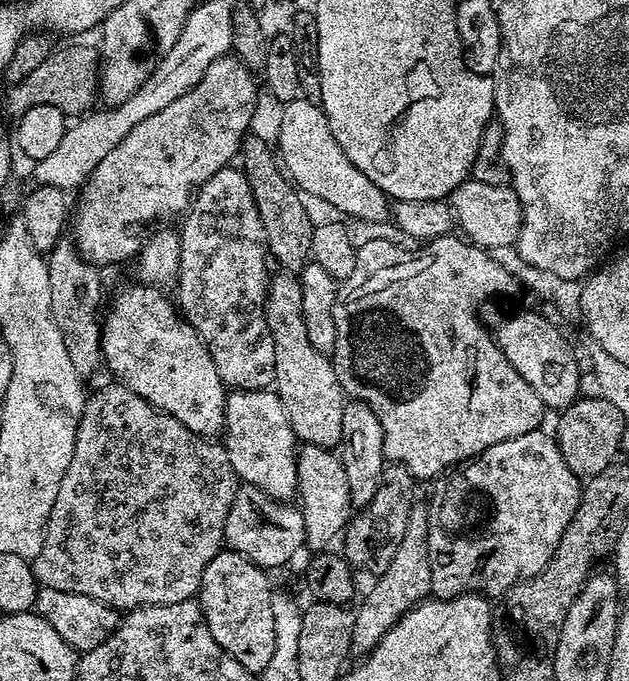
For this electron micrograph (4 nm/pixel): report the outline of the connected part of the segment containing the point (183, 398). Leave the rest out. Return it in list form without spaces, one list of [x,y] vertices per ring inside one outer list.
[[[135,282],[124,288],[112,300],[112,309],[103,313],[100,330],[100,355],[103,363],[113,372],[115,379],[124,384],[134,394],[138,394],[146,402],[150,402],[158,410],[178,418],[194,434],[215,437],[224,426],[224,398],[226,385],[214,366],[214,358],[210,358],[204,340],[188,321],[174,307],[173,301],[163,296],[159,287]]]

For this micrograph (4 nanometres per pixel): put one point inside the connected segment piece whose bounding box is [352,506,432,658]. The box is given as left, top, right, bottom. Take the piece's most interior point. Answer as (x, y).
(406, 582)

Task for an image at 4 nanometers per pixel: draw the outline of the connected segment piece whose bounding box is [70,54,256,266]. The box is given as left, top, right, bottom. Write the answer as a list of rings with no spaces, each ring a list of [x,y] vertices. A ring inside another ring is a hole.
[[[229,54],[218,58],[210,66],[210,70],[206,70],[206,74],[202,74],[198,86],[194,86],[186,94],[182,94],[182,98],[170,102],[170,106],[166,106],[166,110],[158,110],[158,114],[150,114],[150,118],[138,122],[138,126],[134,126],[134,130],[130,130],[130,134],[126,134],[126,138],[122,138],[120,145],[114,150],[110,150],[110,154],[106,154],[106,158],[102,158],[102,162],[98,162],[98,166],[79,189],[80,197],[74,200],[74,215],[70,220],[70,232],[72,228],[73,234],[76,235],[74,247],[85,263],[101,266],[100,264],[116,264],[119,260],[126,259],[128,248],[126,245],[120,244],[120,231],[123,228],[128,228],[131,224],[148,224],[151,220],[158,219],[159,216],[178,215],[177,217],[179,217],[181,214],[187,213],[194,199],[194,193],[214,174],[218,174],[218,170],[229,167],[237,159],[238,153],[241,151],[241,141],[245,139],[246,133],[249,131],[247,128],[252,124],[252,115],[256,112],[256,80],[251,75],[255,76],[245,67],[239,56]]]

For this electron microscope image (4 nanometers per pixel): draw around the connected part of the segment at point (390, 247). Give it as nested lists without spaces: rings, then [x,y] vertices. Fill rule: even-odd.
[[[456,234],[439,236],[437,240],[427,241],[417,252],[407,252],[404,248],[399,248],[396,244],[391,244],[388,240],[375,240],[369,238],[357,247],[356,269],[354,274],[350,274],[348,280],[343,281],[337,287],[336,301],[332,307],[332,317],[334,318],[334,350],[330,353],[334,374],[337,375],[338,382],[345,397],[361,400],[374,414],[378,414],[378,422],[382,422],[382,434],[384,435],[384,455],[389,461],[404,464],[410,470],[410,474],[417,481],[428,480],[431,476],[439,477],[447,473],[453,466],[459,466],[472,457],[482,454],[490,446],[498,442],[506,442],[510,438],[518,438],[527,432],[537,431],[546,415],[544,404],[538,398],[538,394],[514,370],[502,354],[502,350],[497,346],[493,333],[488,332],[480,325],[480,320],[476,317],[476,307],[483,300],[488,300],[491,296],[500,296],[503,292],[512,292],[518,285],[515,275],[512,276],[495,260],[491,251],[477,248],[475,244]]]

